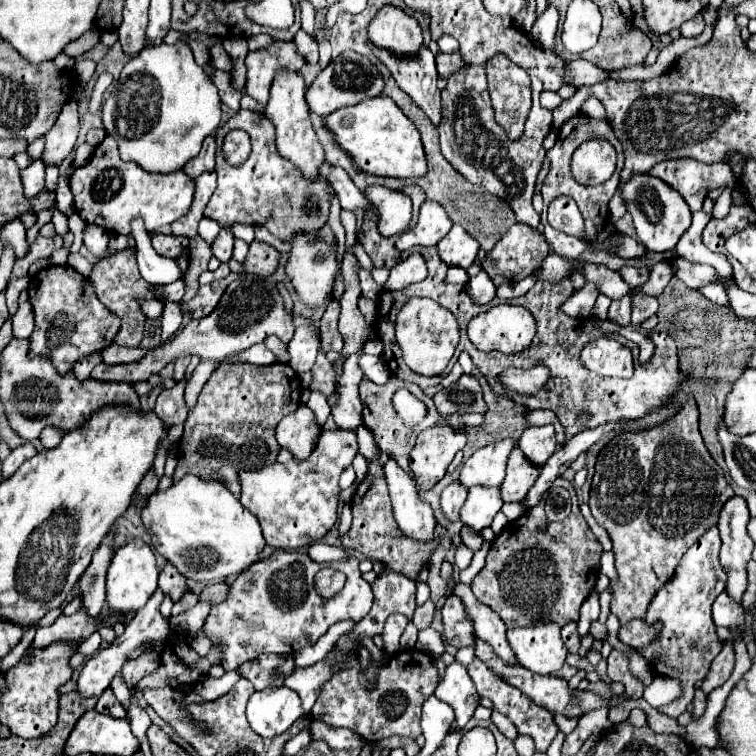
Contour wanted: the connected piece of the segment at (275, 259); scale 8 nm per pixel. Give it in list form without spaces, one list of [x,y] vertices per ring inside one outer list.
[[[255,240],[249,246],[249,254],[247,254],[247,260],[243,262],[243,266],[251,274],[267,278],[267,276],[275,274],[277,266],[279,266],[279,252],[273,246]]]

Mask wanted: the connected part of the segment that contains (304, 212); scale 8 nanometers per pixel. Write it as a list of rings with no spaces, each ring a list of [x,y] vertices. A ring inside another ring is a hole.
[[[239,110],[225,126],[215,132],[217,156],[215,156],[215,174],[217,188],[205,208],[205,218],[219,222],[219,226],[229,228],[235,222],[265,226],[273,236],[283,242],[289,242],[295,234],[313,234],[319,232],[329,220],[329,206],[333,198],[333,188],[325,178],[305,180],[299,168],[293,168],[289,160],[283,160],[275,148],[275,128],[259,112]],[[241,128],[251,139],[251,154],[241,166],[229,166],[221,154],[221,142],[229,130]]]

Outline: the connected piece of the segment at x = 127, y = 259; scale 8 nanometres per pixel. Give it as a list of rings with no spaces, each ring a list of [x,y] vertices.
[[[127,248],[107,260],[99,260],[91,274],[89,274],[89,280],[95,288],[95,294],[99,296],[99,300],[111,308],[111,312],[115,312],[119,318],[121,318],[121,330],[119,334],[115,336],[115,344],[119,346],[127,346],[127,348],[137,348],[139,342],[143,340],[145,336],[145,328],[143,328],[143,322],[145,322],[145,314],[141,312],[137,300],[141,298],[155,298],[155,294],[149,290],[151,284],[147,284],[141,276],[139,276],[139,268],[137,268],[137,262],[135,262],[135,250],[133,248]]]

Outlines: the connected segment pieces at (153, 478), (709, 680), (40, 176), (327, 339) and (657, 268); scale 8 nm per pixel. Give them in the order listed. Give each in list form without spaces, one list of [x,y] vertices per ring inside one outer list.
[[[155,470],[147,472],[147,476],[145,476],[145,478],[141,480],[141,484],[139,484],[139,494],[141,494],[143,498],[151,496],[151,492],[155,492],[155,490],[157,490],[157,484],[159,484],[159,478],[157,478]]]
[[[725,642],[723,650],[711,662],[711,668],[709,668],[709,672],[707,672],[705,680],[703,680],[703,692],[709,694],[715,688],[723,686],[725,680],[731,676],[733,666],[735,666],[735,652],[733,652],[733,646],[729,642]]]
[[[35,160],[31,166],[21,170],[21,180],[23,180],[23,190],[25,196],[37,196],[45,188],[45,166],[43,160]]]
[[[331,300],[321,318],[321,350],[327,354],[331,350],[339,352],[343,348],[343,338],[337,332],[337,300]]]
[[[661,260],[653,266],[649,282],[639,290],[645,294],[651,294],[651,296],[659,296],[673,276],[675,276],[675,266],[671,264],[671,260]]]

